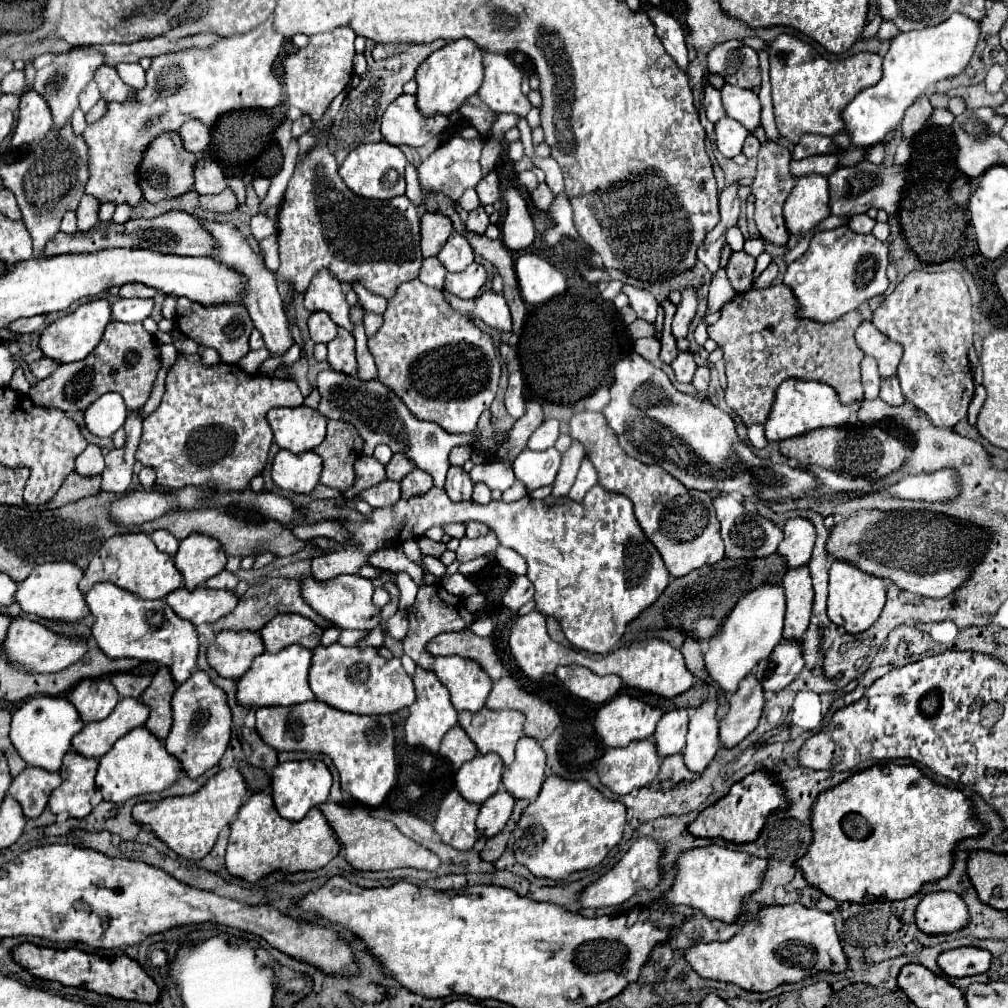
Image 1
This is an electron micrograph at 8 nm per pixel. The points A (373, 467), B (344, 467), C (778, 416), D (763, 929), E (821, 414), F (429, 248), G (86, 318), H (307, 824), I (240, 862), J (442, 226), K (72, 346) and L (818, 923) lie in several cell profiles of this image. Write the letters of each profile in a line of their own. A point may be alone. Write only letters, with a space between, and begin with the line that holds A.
A
B
C E
D L
F J
G K
H I

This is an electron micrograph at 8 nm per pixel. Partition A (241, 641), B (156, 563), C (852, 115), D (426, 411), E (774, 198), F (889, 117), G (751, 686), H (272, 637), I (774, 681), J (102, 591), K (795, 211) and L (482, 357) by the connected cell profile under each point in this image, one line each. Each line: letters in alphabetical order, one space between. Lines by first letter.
A
B
C F
D L
E
G
H
I
J
K

